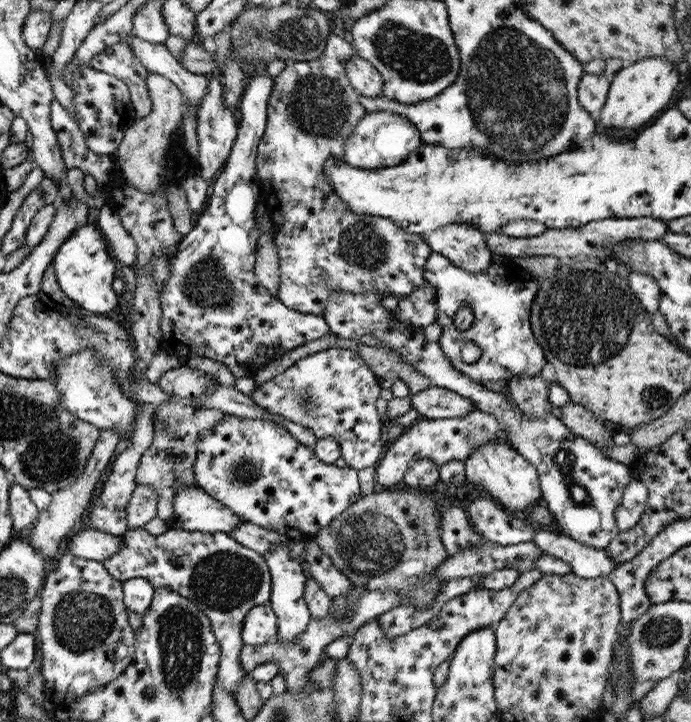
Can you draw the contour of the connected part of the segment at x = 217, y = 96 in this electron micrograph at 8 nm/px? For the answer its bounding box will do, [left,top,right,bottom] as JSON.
[196,73,239,181]

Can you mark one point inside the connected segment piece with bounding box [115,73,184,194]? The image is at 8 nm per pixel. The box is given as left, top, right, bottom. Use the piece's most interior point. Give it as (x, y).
(140, 156)

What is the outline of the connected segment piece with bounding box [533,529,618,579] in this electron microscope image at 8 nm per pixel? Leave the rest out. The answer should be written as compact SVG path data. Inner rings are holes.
M537 529L534 533L533 541L543 552L567 562L573 568L571 570L572 573L585 579L590 577L608 577L618 565L606 556L605 548L590 548L566 535L557 535L547 530L542 531Z

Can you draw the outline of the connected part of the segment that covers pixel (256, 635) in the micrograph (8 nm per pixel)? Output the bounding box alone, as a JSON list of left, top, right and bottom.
[241,604,277,646]

